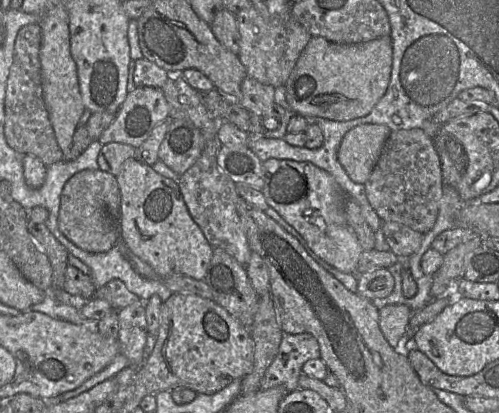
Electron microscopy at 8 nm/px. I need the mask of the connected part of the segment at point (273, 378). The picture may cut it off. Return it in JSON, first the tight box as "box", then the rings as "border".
{"box":[259,334,320,392],"border":[[[283,334],[278,353],[267,369],[259,390],[285,387],[288,392],[299,388],[303,365],[310,359],[320,359],[320,347],[311,334]]]}

